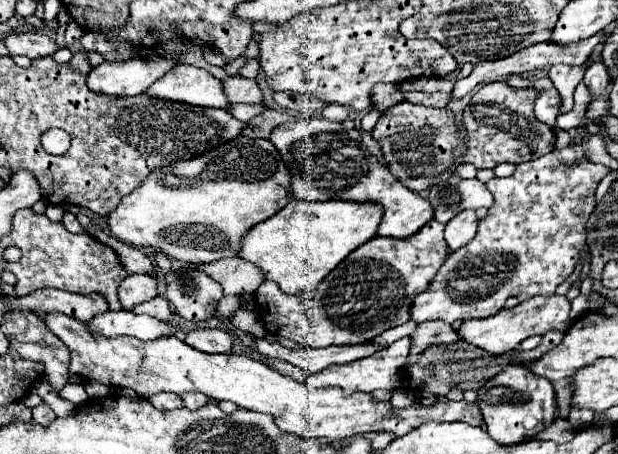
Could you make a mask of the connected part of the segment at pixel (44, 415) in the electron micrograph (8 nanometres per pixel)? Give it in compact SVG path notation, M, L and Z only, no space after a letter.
M41 403L41 405L37 405L37 407L33 409L33 419L35 419L37 423L41 423L41 425L51 425L51 423L57 419L57 415L51 411L49 405Z

